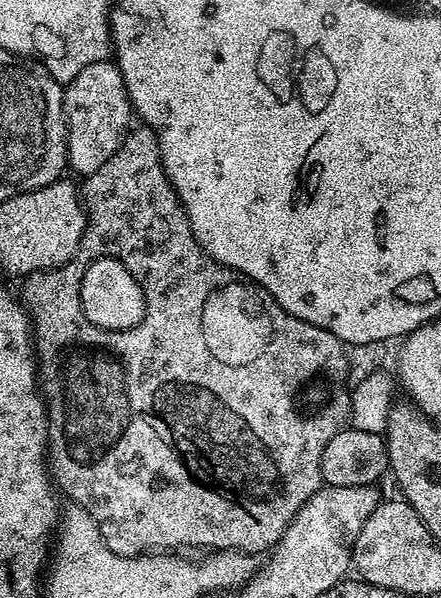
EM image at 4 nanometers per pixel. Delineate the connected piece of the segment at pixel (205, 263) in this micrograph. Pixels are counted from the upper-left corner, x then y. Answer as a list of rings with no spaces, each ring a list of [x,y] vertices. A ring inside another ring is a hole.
[[[133,126],[116,150],[116,155],[103,163],[94,174],[87,176],[83,183],[82,202],[88,224],[72,262],[67,264],[63,272],[65,281],[72,283],[71,287],[40,287],[41,276],[34,274],[27,276],[28,288],[24,291],[24,299],[22,295],[22,306],[28,312],[32,328],[38,390],[48,413],[46,457],[50,462],[51,478],[61,492],[64,490],[72,498],[69,500],[75,506],[86,509],[86,513],[94,517],[106,545],[110,545],[110,549],[119,555],[147,555],[164,553],[169,549],[184,549],[180,547],[267,552],[276,546],[276,542],[288,528],[288,522],[296,516],[301,505],[315,491],[320,490],[322,449],[326,449],[326,441],[330,441],[334,433],[344,430],[349,422],[350,391],[347,386],[344,388],[344,378],[348,375],[345,344],[338,337],[334,337],[334,333],[286,313],[272,300],[272,295],[266,293],[266,289],[262,289],[245,275],[239,275],[234,269],[215,263],[205,251],[201,251],[190,229],[184,206],[180,204],[180,198],[176,196],[175,189],[166,177],[160,160],[160,139],[151,127]],[[89,256],[95,259],[116,258],[124,263],[145,297],[145,315],[140,324],[125,331],[104,331],[102,328],[92,331],[92,328],[83,326],[83,319],[77,310],[80,297],[76,284],[83,277]]]

